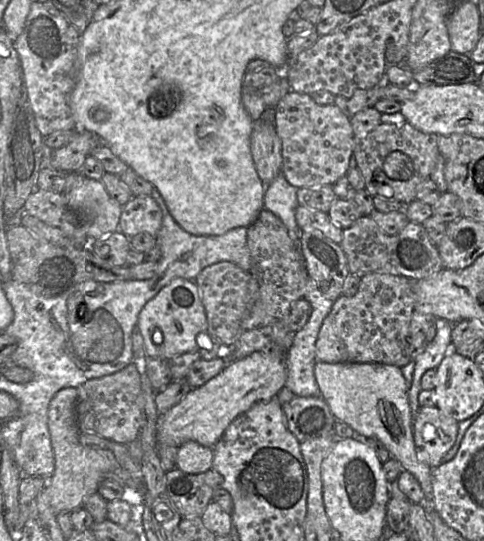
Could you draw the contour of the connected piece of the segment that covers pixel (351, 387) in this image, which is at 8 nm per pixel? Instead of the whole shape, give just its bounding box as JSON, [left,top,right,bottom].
[314,361,433,513]

